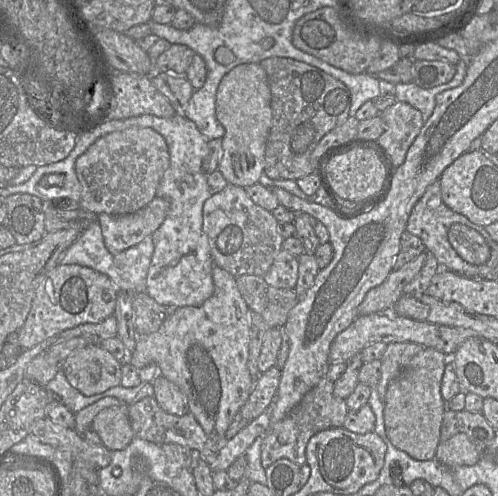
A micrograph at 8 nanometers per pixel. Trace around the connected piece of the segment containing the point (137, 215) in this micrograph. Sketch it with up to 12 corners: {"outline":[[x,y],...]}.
{"outline":[[155,197],[125,215],[100,213],[105,247],[117,253],[161,226],[170,208]]}

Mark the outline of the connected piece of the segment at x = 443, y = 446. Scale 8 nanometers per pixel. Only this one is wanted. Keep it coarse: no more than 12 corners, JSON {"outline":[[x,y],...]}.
{"outline":[[464,433],[440,442],[436,460],[473,466],[482,452]]}

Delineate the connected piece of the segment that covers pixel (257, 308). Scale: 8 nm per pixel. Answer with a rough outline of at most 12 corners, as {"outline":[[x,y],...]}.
{"outline":[[261,276],[236,283],[249,309],[268,328],[282,328],[298,303],[295,289],[272,287]]}

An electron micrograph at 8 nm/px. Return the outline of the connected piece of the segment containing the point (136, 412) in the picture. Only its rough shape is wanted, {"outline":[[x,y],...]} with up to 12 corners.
{"outline":[[154,396],[128,406],[134,436],[219,454],[190,413],[164,411]]}

